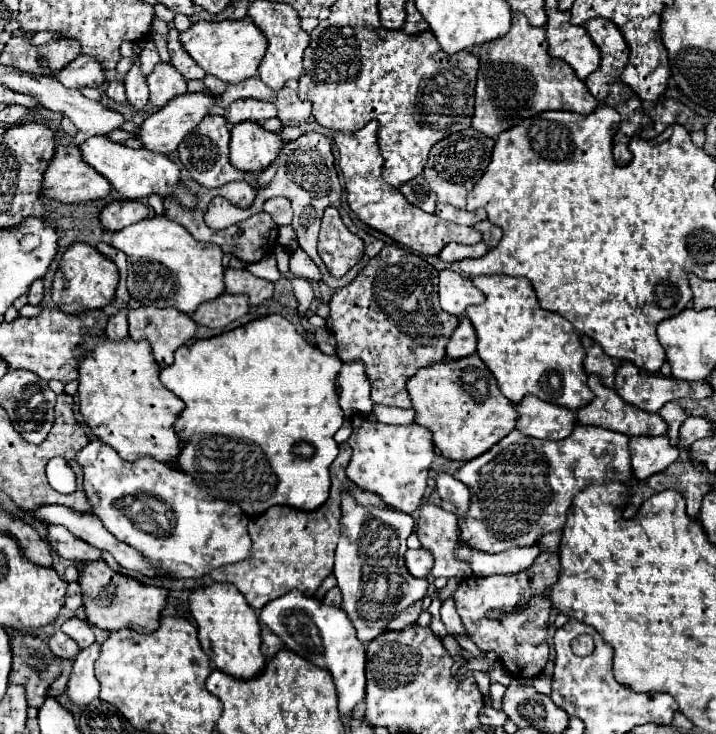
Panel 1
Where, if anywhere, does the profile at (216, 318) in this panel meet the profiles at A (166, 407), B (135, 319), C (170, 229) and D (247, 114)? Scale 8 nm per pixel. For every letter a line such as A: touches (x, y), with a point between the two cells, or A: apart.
A: apart
B: touches (193, 320)
C: touches (206, 301)
D: apart

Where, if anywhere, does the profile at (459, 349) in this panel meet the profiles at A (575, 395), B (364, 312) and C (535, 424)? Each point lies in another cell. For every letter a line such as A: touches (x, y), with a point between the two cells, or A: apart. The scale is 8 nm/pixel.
A: touches (474, 331)
B: touches (450, 336)
C: apart

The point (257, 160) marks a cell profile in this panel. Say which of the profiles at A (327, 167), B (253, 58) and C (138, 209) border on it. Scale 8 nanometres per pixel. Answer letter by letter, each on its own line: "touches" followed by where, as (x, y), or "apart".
A: touches (271, 160)
B: apart
C: apart

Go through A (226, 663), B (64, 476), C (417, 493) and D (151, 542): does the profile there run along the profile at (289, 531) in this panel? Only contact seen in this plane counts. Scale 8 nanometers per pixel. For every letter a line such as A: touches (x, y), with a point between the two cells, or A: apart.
A: touches (239, 593)
B: apart
C: touches (354, 482)
D: touches (239, 560)

